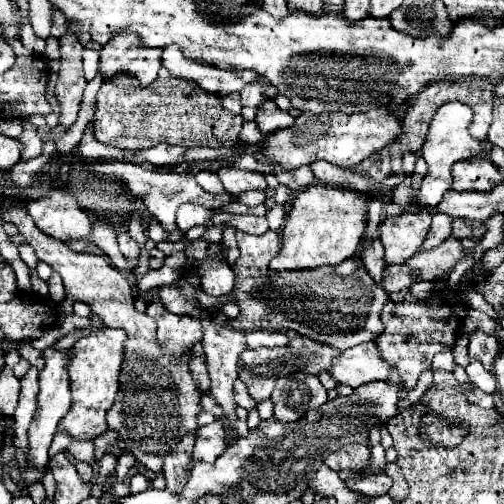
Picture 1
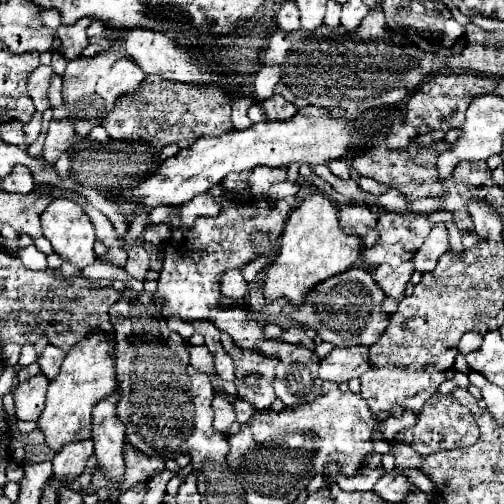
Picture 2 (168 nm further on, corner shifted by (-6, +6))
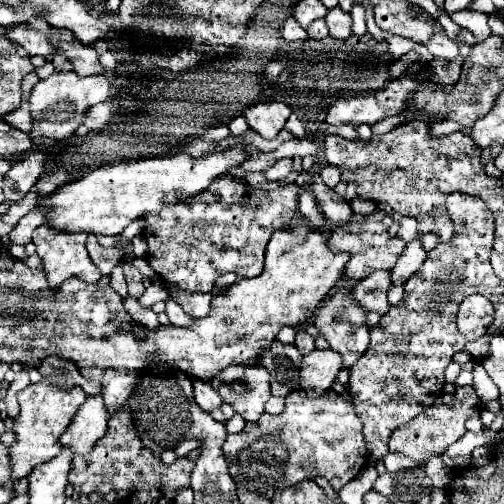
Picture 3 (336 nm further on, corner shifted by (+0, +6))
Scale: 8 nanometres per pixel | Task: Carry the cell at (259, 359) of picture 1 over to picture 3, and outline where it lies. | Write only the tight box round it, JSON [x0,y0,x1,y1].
[212,366,270,422]

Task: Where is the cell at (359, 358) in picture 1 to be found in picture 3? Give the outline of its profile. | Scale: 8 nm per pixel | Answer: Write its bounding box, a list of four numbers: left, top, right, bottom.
[300,350,340,396]

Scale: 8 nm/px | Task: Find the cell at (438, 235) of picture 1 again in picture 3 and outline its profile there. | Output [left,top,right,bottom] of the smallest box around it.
[390,238,426,284]

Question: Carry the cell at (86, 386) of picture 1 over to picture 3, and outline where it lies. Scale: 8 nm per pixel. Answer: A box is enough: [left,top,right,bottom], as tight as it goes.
[8,378,86,480]

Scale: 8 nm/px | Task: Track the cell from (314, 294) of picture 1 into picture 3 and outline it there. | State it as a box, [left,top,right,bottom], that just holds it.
[314,290,370,370]

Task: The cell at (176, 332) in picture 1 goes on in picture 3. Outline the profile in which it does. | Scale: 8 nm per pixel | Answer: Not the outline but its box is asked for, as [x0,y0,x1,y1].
[143,176,298,292]

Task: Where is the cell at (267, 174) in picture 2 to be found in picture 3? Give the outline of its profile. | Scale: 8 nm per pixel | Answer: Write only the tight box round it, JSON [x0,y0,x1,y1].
[266,158,292,182]

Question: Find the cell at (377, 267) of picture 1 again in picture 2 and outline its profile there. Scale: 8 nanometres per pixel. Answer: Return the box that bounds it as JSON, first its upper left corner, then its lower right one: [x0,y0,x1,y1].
[340,206,380,248]

